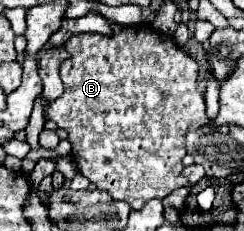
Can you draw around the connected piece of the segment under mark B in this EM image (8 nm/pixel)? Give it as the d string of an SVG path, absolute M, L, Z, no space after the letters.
M108 20L112 36L106 34L76 34L66 40L64 48L70 58L60 66L64 94L52 100L44 116L68 132L72 144L72 160L98 190L108 192L116 200L128 202L140 210L150 198L164 198L180 186L188 186L182 176L182 158L186 154L184 134L210 122L206 116L204 96L198 92L198 64L184 52L172 36L158 32L152 24L122 26Z

